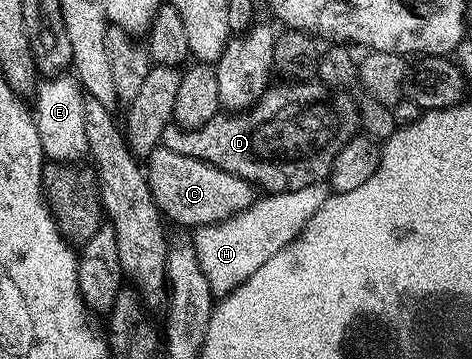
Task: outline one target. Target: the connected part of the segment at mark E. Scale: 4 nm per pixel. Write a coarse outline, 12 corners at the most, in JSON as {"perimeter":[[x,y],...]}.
{"perimeter":[[73,75],[37,82],[32,112],[43,154],[81,162],[84,90]]}

